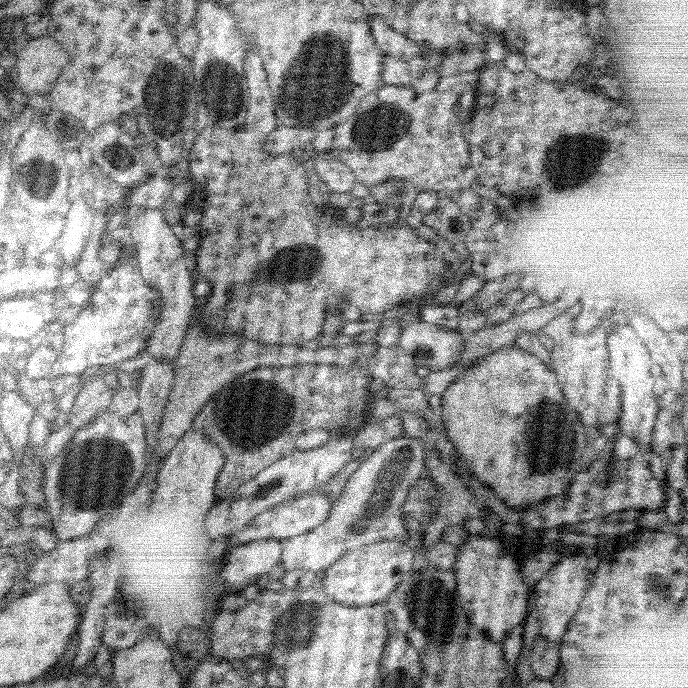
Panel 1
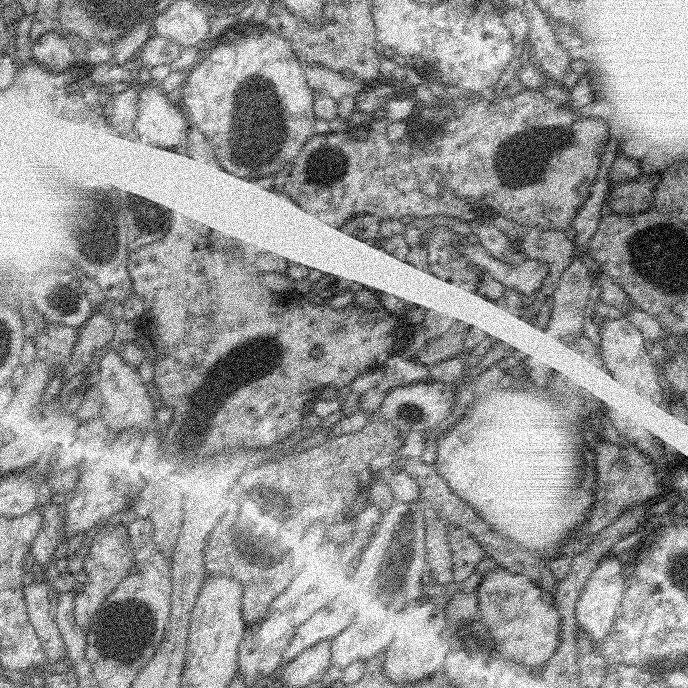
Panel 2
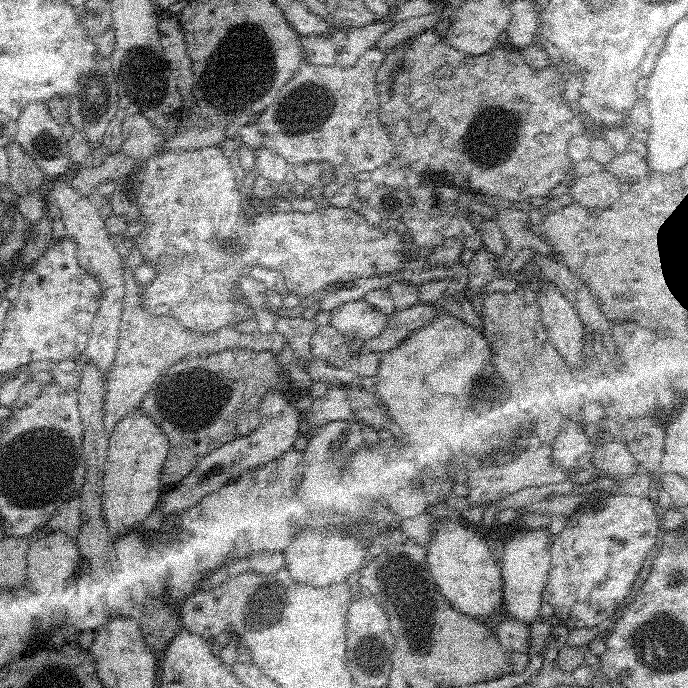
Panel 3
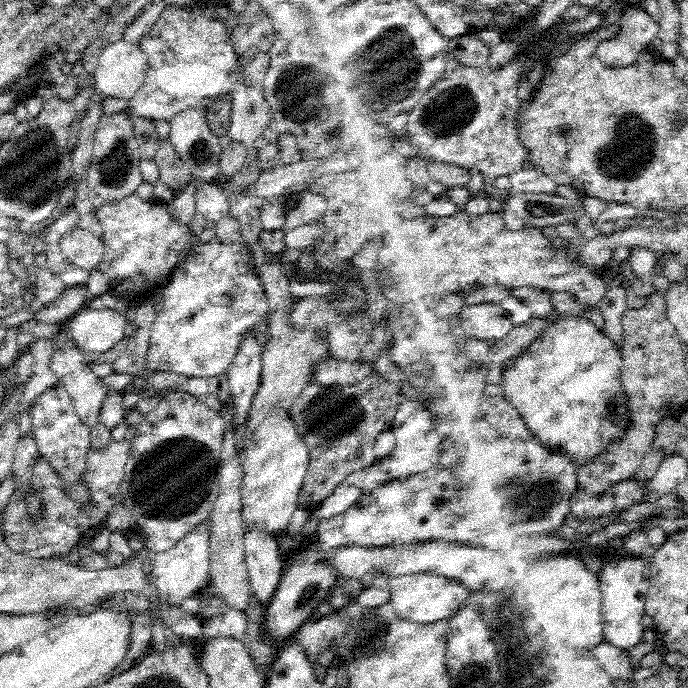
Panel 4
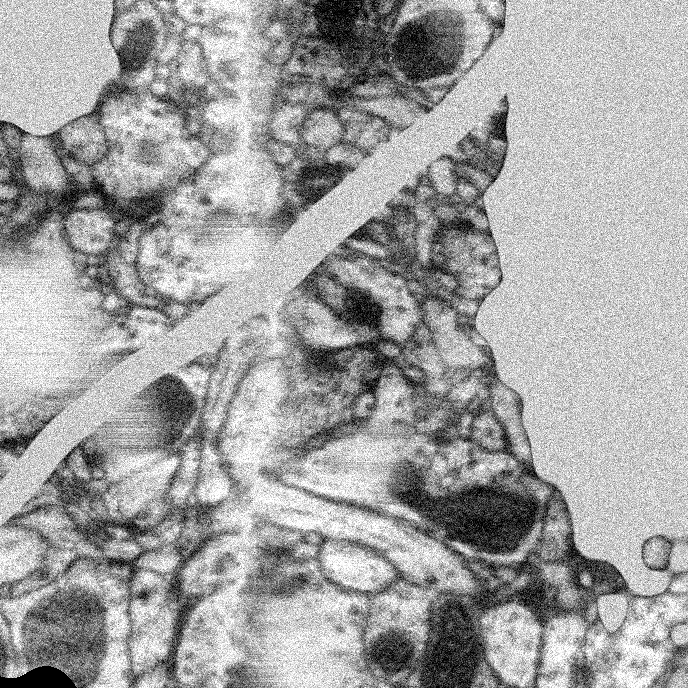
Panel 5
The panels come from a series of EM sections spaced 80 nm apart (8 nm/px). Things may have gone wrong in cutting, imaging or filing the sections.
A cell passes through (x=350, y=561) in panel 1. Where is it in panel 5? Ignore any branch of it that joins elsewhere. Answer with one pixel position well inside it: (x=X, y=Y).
(x=352, y=568)

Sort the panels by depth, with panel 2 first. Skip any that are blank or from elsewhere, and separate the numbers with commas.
2, 1, 3, 4, 5

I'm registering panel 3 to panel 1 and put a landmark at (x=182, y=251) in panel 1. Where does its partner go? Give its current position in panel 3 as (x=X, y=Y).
(x=113, y=241)

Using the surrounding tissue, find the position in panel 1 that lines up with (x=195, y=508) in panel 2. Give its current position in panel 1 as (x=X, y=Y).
(x=185, y=378)

